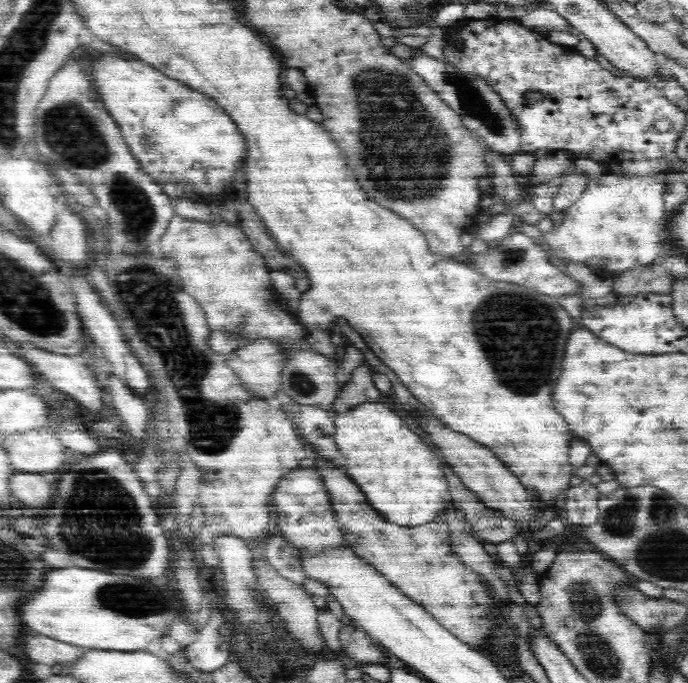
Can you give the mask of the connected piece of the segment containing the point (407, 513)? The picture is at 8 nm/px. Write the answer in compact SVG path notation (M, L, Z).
M384 403L362 404L336 415L334 422L339 460L382 520L413 527L441 517L449 490L442 462L394 409Z

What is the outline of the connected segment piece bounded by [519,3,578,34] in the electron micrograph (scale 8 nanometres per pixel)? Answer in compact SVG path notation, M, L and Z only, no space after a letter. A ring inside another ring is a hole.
M544 3L539 8L527 9L527 13L519 21L526 28L539 32L543 29L556 29L561 31L570 31L578 34L571 25L571 22L564 18L553 4Z

